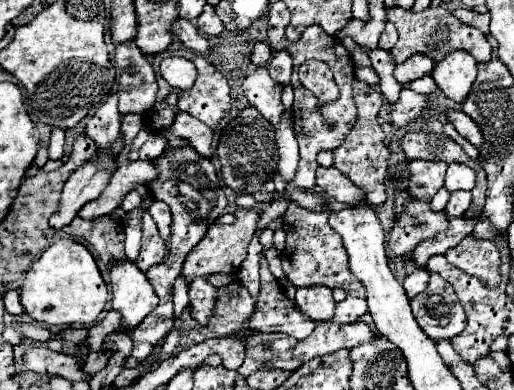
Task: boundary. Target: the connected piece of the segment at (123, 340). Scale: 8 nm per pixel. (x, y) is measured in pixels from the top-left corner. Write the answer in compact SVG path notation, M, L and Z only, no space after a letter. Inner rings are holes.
M112 332L108 338L112 338L116 342L116 350L124 356L130 356L132 352L132 340L128 336L118 336L118 332Z

